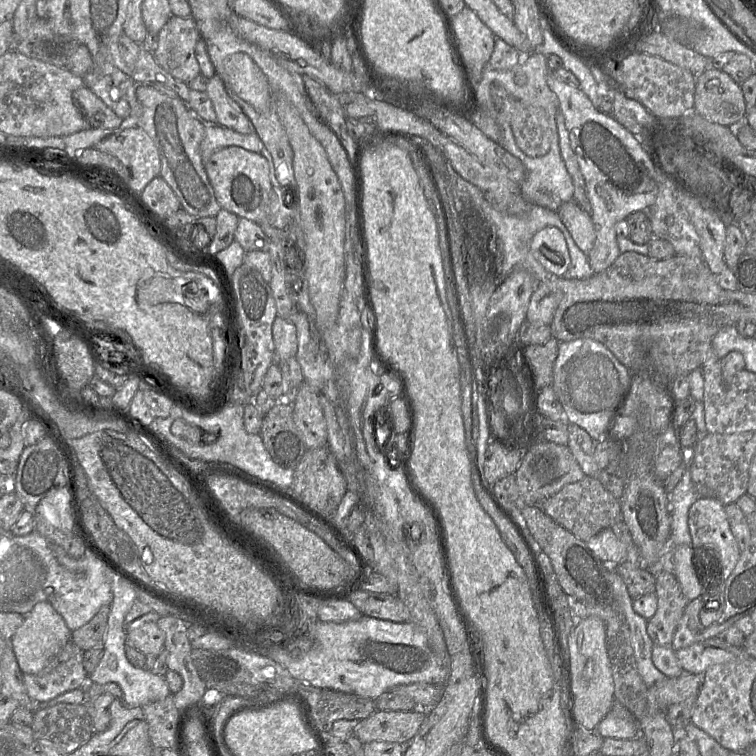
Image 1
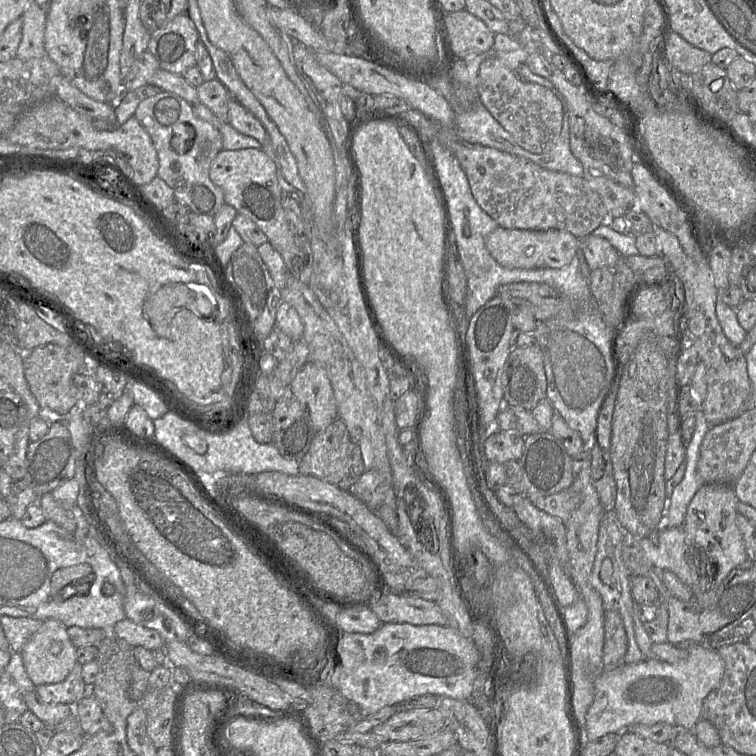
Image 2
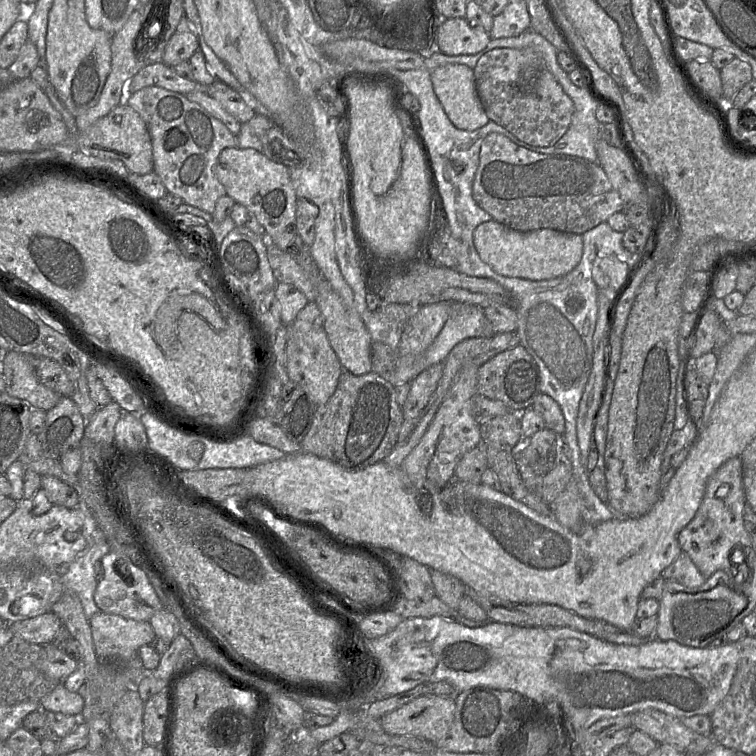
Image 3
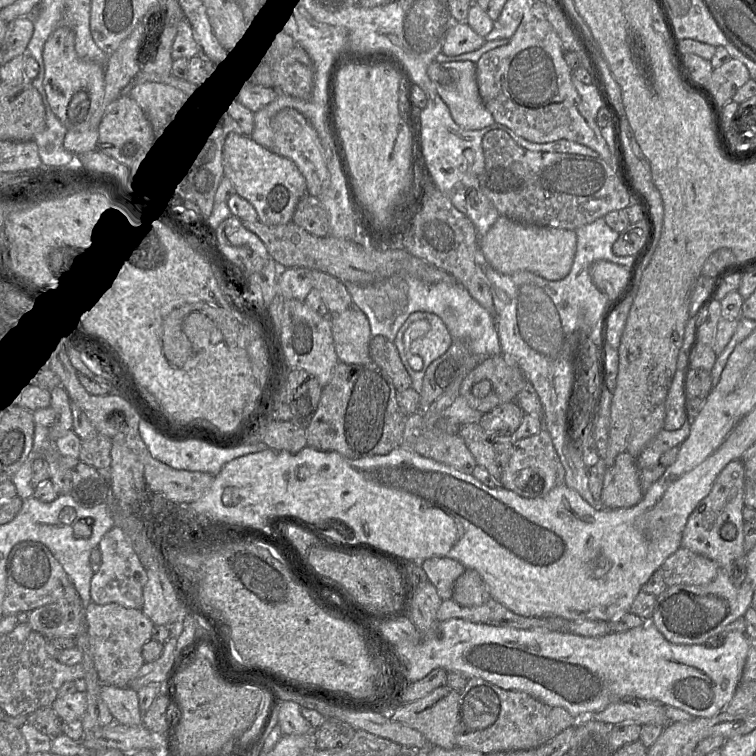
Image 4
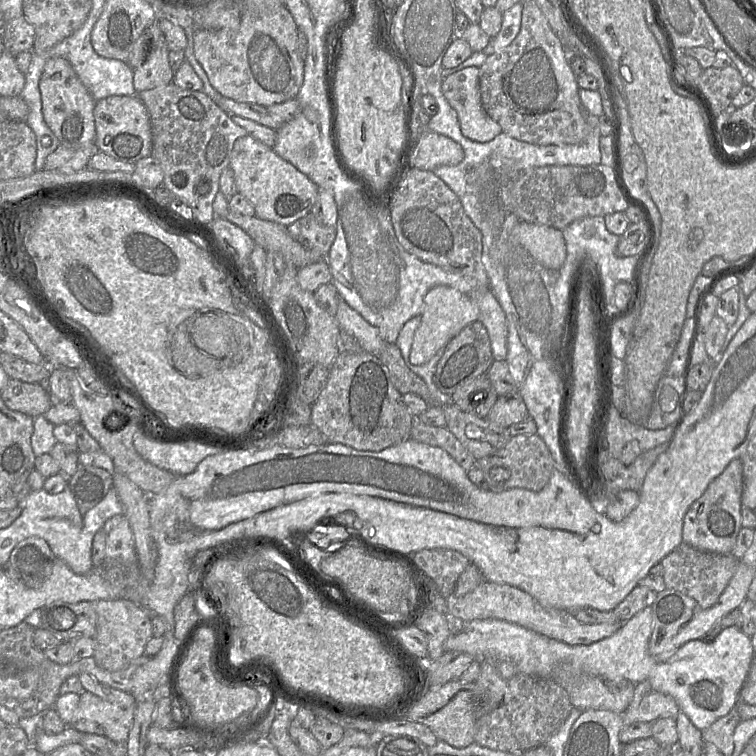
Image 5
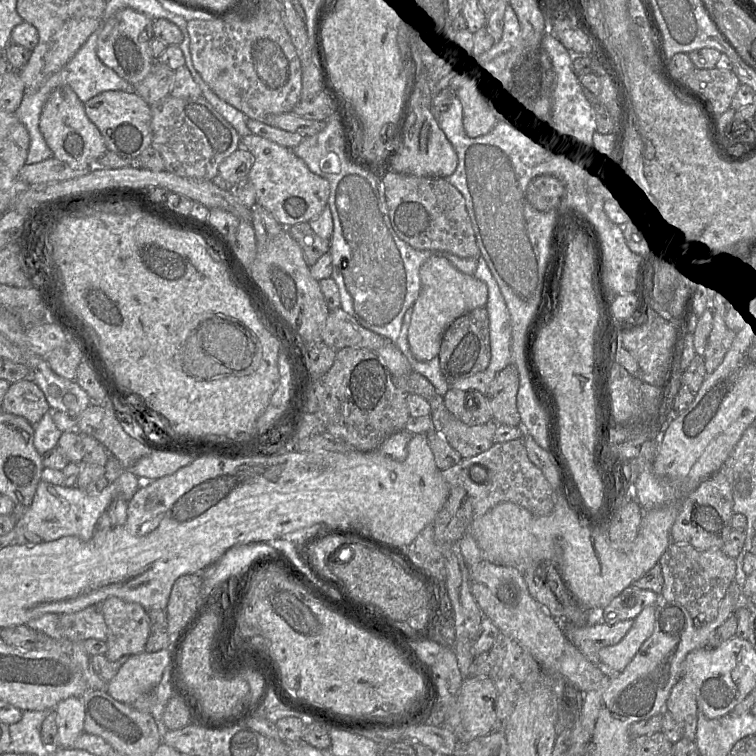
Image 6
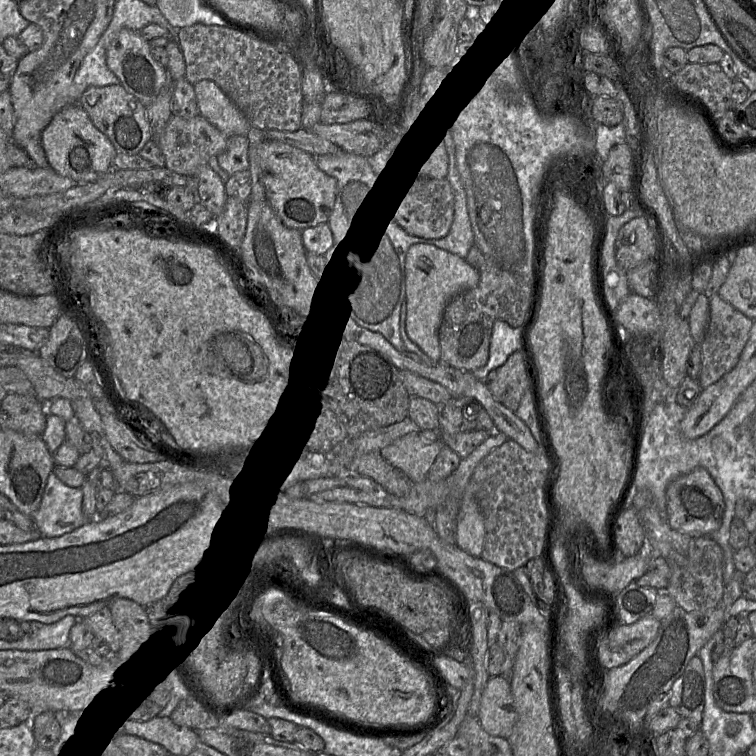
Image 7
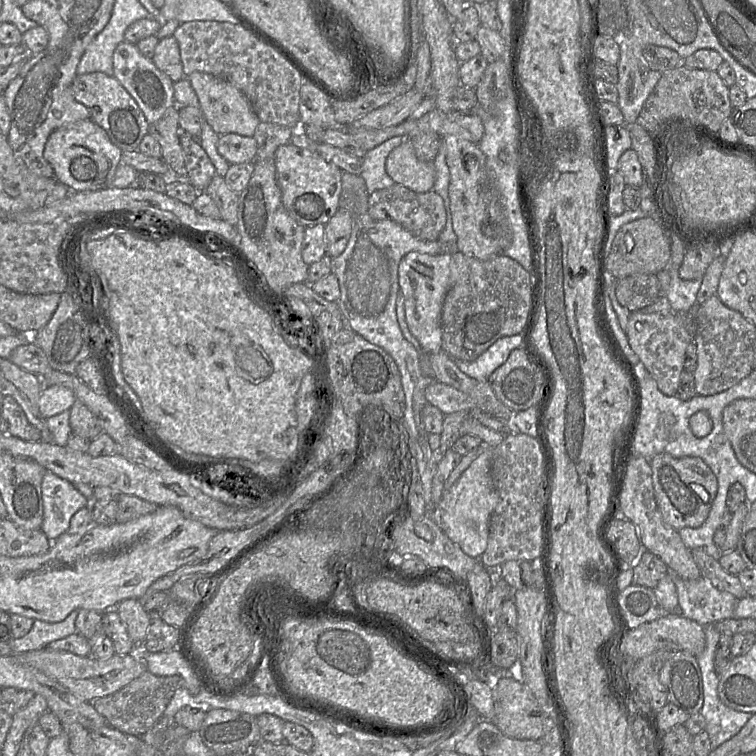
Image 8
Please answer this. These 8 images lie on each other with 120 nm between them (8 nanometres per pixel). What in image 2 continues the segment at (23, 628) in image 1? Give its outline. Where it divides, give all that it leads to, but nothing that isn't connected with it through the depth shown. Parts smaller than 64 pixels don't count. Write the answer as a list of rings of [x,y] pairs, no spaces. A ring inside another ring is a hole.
[[[47,619],[22,647],[21,656],[26,673],[34,685],[56,684],[66,679],[76,665],[76,648],[67,628],[58,620]]]

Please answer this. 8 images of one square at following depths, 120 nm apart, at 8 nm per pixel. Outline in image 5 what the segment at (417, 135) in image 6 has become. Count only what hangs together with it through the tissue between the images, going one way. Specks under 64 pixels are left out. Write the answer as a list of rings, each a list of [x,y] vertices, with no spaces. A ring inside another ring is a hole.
[[[429,129],[423,132],[410,155],[412,168],[434,171],[440,166],[455,166],[464,158],[462,147],[451,138]]]

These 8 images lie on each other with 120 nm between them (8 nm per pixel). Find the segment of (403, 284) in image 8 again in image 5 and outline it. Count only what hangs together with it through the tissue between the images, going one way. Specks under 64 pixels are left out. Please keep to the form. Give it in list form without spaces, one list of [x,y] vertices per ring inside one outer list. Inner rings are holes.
[[[436,286],[425,296],[424,310],[421,314],[421,323],[414,334],[410,350],[410,362],[419,366],[428,362],[441,348],[455,337],[467,325],[479,319],[479,307],[474,300],[448,286]]]

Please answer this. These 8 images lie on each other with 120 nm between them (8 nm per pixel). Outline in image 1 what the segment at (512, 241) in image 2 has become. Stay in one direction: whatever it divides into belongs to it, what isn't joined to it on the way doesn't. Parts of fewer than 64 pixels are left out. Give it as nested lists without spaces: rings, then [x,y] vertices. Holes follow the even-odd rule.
[[[548,226],[538,231],[530,244],[534,258],[556,277],[562,277],[569,265],[570,254],[563,233],[556,227]]]

